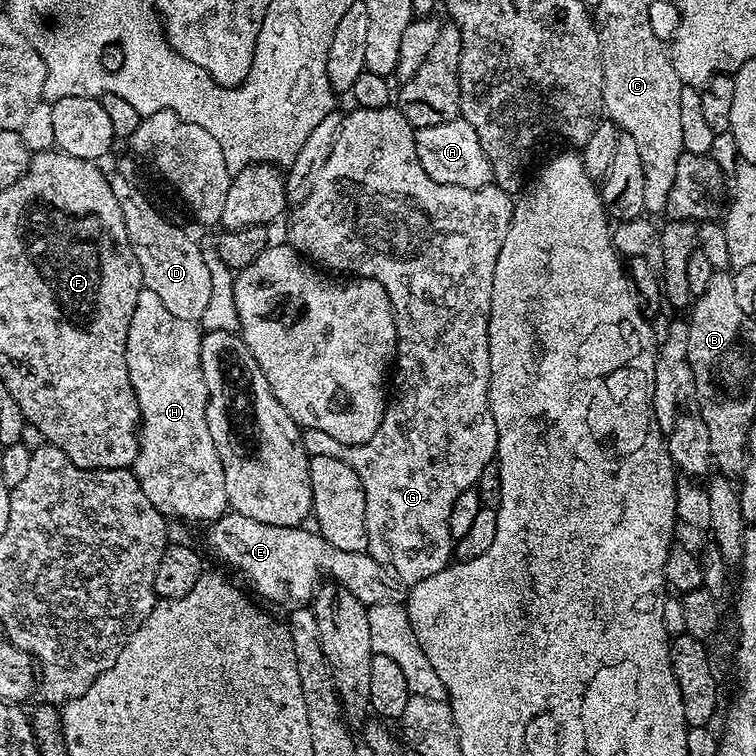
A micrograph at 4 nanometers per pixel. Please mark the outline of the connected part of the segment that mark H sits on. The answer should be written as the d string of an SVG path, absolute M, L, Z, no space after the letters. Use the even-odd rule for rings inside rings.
M141 290L128 327L126 366L140 411L134 475L142 494L146 494L149 502L166 518L177 516L180 520L211 522L225 515L228 499L220 459L208 434L208 420L204 416L208 393L204 391L204 379L200 373L200 337L193 321L174 318L154 293Z

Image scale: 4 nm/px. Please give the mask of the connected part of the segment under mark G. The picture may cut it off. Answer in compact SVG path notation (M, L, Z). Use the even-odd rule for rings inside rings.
M395 107L356 108L340 121L340 129L336 131L336 139L328 149L328 157L324 165L311 177L310 187L303 193L304 201L296 208L292 221L288 224L287 243L301 257L309 256L328 268L341 268L348 274L363 274L384 287L396 318L396 350L394 353L394 372L396 368L396 397L387 401L384 419L378 430L364 444L348 446L343 449L342 459L349 468L356 471L360 480L360 488L364 491L364 534L366 552L377 565L389 568L405 586L411 586L438 574L450 563L450 540L448 519L452 513L452 503L468 488L473 487L480 477L485 475L484 468L493 463L496 454L496 429L486 419L486 396L476 389L476 376L472 373L472 364L468 361L468 351L472 348L472 299L476 296L476 287L480 284L480 271L487 269L496 259L496 251L500 248L500 238L510 215L510 196L495 186L486 188L455 188L449 184L439 184L428 177L420 165L414 162L412 133L414 129L402 113Z

